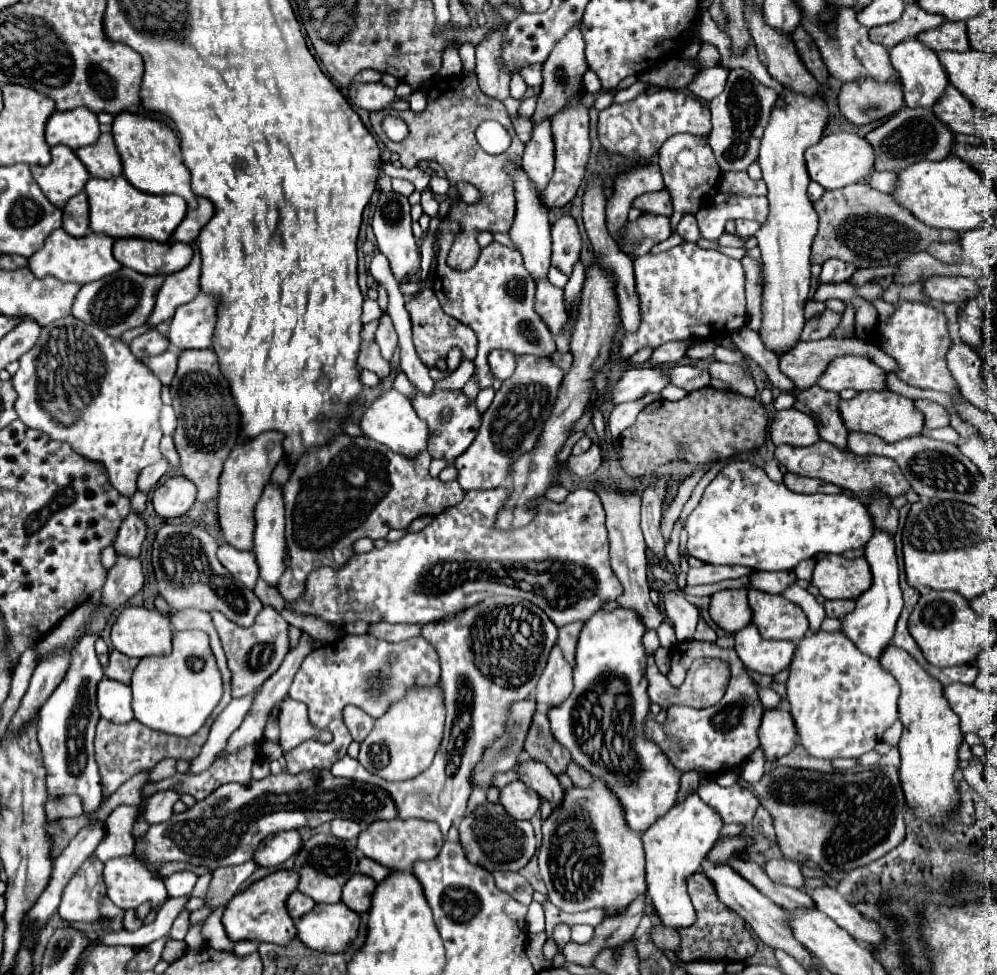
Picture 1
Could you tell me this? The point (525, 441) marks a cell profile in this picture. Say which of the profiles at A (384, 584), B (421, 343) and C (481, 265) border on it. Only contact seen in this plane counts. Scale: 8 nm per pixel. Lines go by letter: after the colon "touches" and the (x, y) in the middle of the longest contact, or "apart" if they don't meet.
A: touches (486, 488)
B: apart
C: touches (532, 354)

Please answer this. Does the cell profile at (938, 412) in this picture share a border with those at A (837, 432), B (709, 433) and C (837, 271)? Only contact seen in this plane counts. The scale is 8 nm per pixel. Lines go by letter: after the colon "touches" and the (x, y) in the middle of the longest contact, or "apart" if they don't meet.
A: apart
B: apart
C: apart

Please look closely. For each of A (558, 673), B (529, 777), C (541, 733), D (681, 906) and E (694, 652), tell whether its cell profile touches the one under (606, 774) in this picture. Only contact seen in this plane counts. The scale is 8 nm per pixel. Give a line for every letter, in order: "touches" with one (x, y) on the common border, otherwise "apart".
A: touches (569, 693)
B: apart
C: touches (554, 738)
D: touches (660, 816)
E: touches (659, 745)

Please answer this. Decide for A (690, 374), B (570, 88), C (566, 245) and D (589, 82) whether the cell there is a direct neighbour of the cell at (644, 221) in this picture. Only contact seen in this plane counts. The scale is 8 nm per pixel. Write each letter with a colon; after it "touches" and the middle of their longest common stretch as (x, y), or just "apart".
A: apart
B: apart
C: apart
D: apart

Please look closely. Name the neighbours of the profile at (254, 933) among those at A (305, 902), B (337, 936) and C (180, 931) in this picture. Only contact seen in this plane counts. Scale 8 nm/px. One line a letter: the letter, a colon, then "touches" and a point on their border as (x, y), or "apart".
A: touches (286, 907)
B: touches (295, 928)
C: apart

